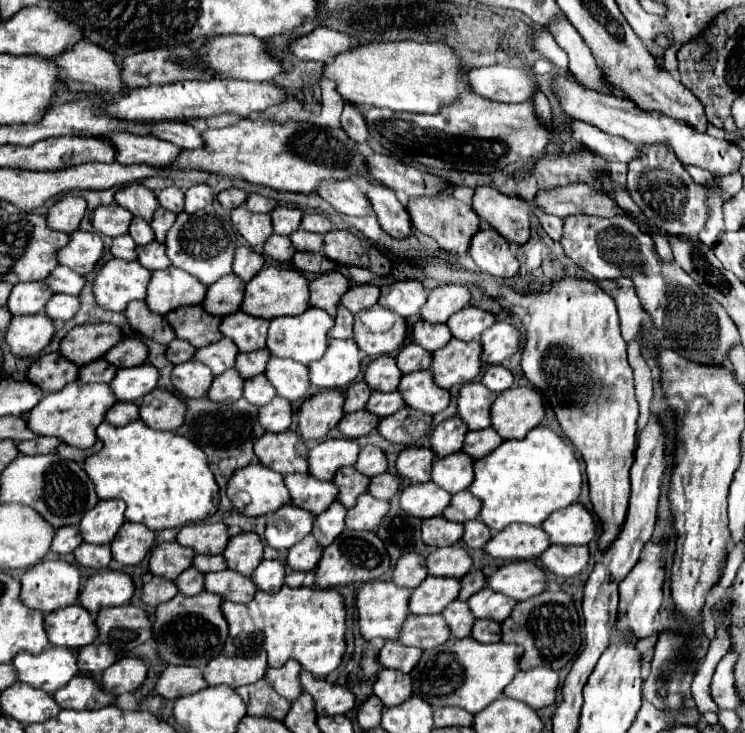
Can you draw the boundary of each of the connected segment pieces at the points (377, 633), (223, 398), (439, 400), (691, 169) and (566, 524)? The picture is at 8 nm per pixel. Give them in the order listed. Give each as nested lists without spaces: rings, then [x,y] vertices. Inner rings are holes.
[[[370,581],[358,589],[356,595],[356,607],[360,613],[360,633],[366,641],[374,637],[384,637],[384,639],[398,639],[402,625],[406,617],[410,615],[408,601],[410,601],[412,589],[394,585],[392,581]]]
[[[228,369],[226,373],[218,375],[210,387],[208,397],[216,403],[234,403],[242,397],[244,379],[238,369]]]
[[[416,371],[404,375],[398,391],[404,395],[408,407],[420,409],[430,415],[444,411],[450,403],[450,393],[434,385],[434,377],[430,371]]]
[[[688,165],[686,166],[686,170],[694,179],[694,182],[698,184],[703,184],[707,181],[713,181],[715,179],[715,175],[713,173],[710,173],[709,171],[704,170],[700,167]]]
[[[574,503],[552,513],[542,523],[542,529],[548,533],[550,543],[588,545],[598,533],[598,523],[582,503]]]

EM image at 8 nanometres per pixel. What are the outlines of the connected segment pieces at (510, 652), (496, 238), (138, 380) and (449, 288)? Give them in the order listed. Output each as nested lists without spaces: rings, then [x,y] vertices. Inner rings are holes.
[[[452,637],[444,645],[424,651],[418,665],[412,669],[412,689],[414,695],[428,701],[432,707],[462,707],[470,713],[478,713],[494,703],[512,683],[514,675],[520,671],[522,647],[508,643],[478,643],[474,637]]]
[[[480,227],[472,239],[470,255],[478,269],[496,277],[512,277],[518,273],[518,261],[510,243],[492,227]]]
[[[144,363],[138,367],[118,369],[114,381],[110,381],[110,387],[114,389],[118,401],[140,401],[158,387],[158,379],[158,369],[150,363]]]
[[[444,285],[430,291],[426,305],[422,307],[422,319],[430,323],[446,323],[454,313],[470,303],[470,291],[466,285]]]

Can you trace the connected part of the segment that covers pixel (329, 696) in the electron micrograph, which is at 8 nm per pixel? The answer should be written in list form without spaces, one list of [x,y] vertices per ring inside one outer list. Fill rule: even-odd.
[[[300,673],[302,689],[308,691],[316,701],[318,715],[344,715],[356,705],[356,695],[346,685],[336,685],[324,679],[316,679],[312,673]]]

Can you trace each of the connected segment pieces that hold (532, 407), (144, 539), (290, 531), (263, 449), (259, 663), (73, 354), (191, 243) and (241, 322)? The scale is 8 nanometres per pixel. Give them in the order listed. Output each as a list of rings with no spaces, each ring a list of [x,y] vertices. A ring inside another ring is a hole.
[[[510,387],[508,391],[504,391],[502,395],[498,395],[498,399],[492,405],[492,427],[504,437],[504,439],[522,439],[526,437],[526,433],[534,427],[540,425],[540,421],[544,419],[546,413],[546,401],[542,397],[542,393],[534,387]]]
[[[126,521],[126,525],[118,531],[118,537],[112,541],[112,555],[122,565],[138,565],[152,549],[154,539],[156,533],[146,525]]]
[[[288,503],[276,513],[268,515],[264,537],[266,543],[274,549],[290,549],[312,531],[312,525],[314,513]]]
[[[296,431],[262,435],[254,443],[254,453],[262,465],[282,475],[308,471],[308,447]]]
[[[260,653],[258,657],[218,655],[204,667],[204,677],[210,685],[230,685],[236,689],[240,685],[256,683],[264,677],[266,669],[266,653]]]
[[[94,323],[74,327],[62,341],[60,353],[76,365],[88,365],[108,353],[124,337],[122,327],[114,323]]]
[[[198,211],[192,215],[180,213],[166,237],[166,255],[172,261],[172,265],[198,277],[204,285],[212,285],[232,271],[234,249],[236,231],[232,223],[214,211]]]
[[[236,311],[232,315],[226,315],[222,319],[222,335],[230,337],[242,353],[258,351],[266,347],[266,337],[268,337],[268,327],[270,321],[252,317],[244,311]]]

